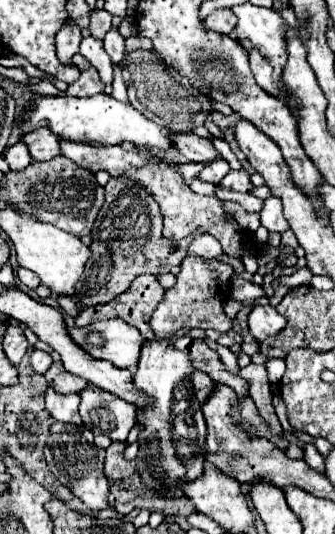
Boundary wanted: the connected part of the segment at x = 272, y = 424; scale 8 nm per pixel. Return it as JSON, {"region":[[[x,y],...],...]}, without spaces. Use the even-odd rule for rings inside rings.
{"region":[[[249,363],[247,367],[241,369],[241,377],[249,381],[249,395],[253,397],[263,421],[269,425],[269,429],[273,429],[273,433],[283,433],[281,423],[279,423],[275,409],[271,405],[271,387],[269,387],[265,365]]]}

